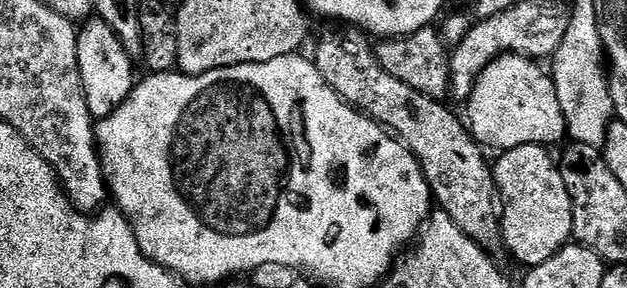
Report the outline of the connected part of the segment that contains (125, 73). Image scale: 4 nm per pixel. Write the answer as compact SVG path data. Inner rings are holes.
M95 16L89 17L87 21L85 21L83 25L79 27L76 36L76 43L78 44L78 72L80 73L80 76L82 78L82 88L84 89L84 96L86 98L86 108L90 108L93 119L99 120L105 118L106 116L110 116L111 114L113 114L114 111L116 111L118 107L122 105L123 102L127 100L134 85L134 77L132 78L132 64L128 60L128 58L130 58L129 51L124 49L124 46L121 45L121 43L118 41L118 39L116 38L116 34L113 32L113 30L109 28L102 19Z

